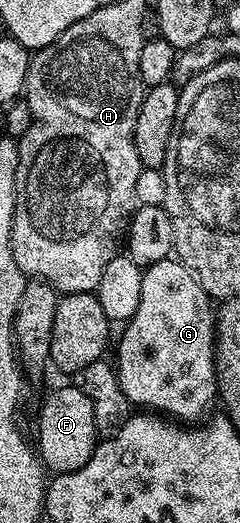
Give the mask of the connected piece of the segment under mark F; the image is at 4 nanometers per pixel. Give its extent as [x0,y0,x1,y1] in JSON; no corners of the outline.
[37,384,96,475]

